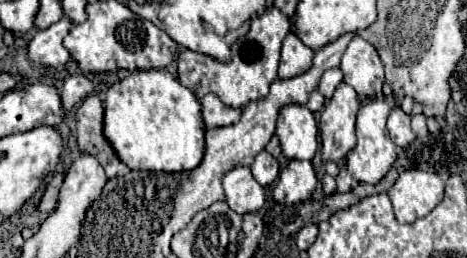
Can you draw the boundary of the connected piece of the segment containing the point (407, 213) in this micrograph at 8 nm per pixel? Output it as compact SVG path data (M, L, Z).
M405 170L387 192L401 224L413 224L417 218L427 216L437 202L441 202L443 182L437 174L423 170Z

